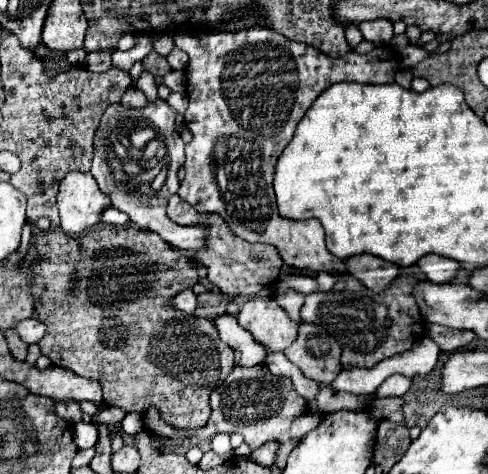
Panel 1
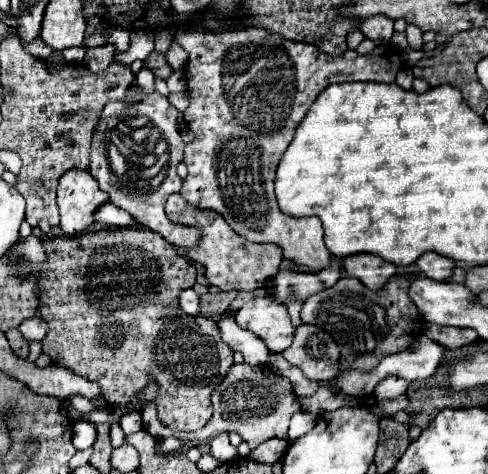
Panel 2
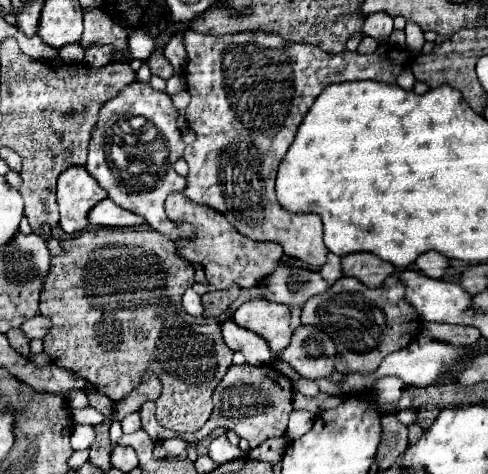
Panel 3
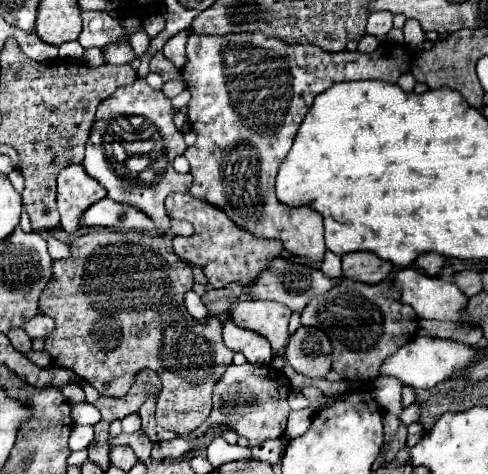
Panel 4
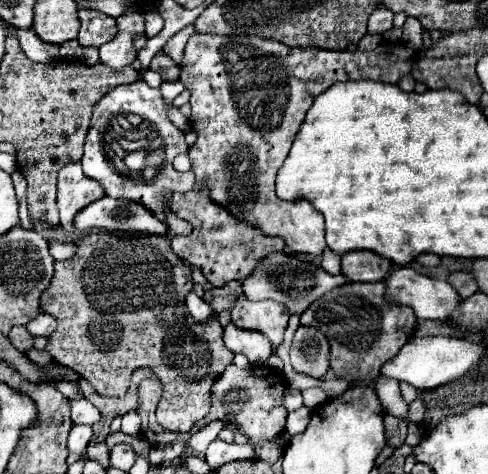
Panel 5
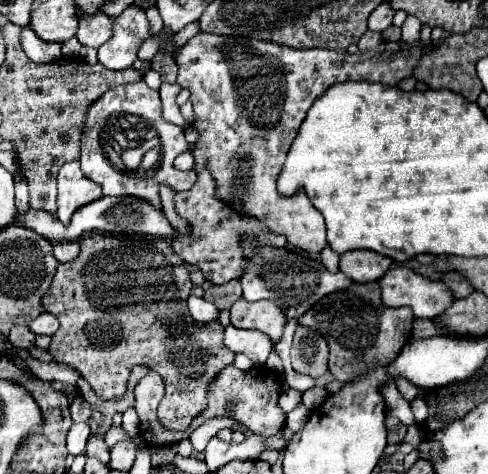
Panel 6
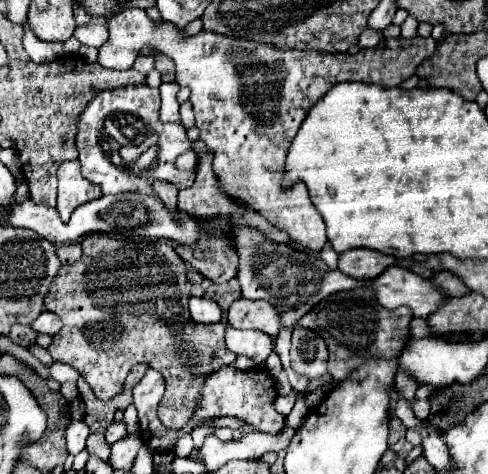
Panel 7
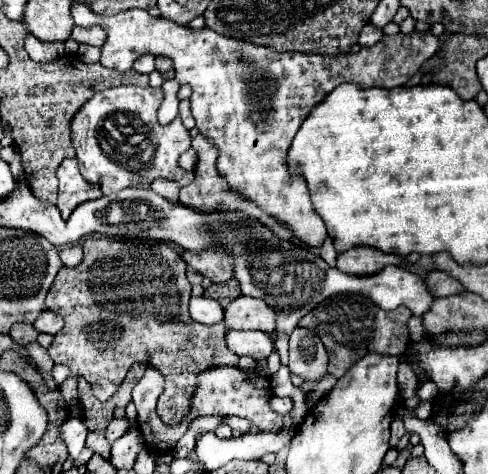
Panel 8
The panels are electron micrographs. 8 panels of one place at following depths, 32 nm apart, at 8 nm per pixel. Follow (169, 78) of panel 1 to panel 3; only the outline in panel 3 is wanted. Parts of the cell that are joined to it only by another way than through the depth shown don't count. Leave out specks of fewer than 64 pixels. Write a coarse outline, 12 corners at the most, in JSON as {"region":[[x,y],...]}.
{"region":[[180,74],[168,78],[168,94],[186,90],[186,80]]}

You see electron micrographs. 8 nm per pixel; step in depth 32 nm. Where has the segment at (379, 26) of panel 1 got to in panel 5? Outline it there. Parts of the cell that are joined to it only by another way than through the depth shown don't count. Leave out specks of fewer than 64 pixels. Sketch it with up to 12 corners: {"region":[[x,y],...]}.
{"region":[[376,8],[368,18],[370,34],[392,28],[392,12]]}

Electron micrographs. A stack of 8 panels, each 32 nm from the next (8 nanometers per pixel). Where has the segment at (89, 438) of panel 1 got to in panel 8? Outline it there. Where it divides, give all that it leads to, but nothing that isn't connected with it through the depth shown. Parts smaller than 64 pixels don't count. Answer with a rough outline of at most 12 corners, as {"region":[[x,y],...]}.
{"region":[[68,418],[60,434],[70,456],[84,448],[88,428],[80,418]]}

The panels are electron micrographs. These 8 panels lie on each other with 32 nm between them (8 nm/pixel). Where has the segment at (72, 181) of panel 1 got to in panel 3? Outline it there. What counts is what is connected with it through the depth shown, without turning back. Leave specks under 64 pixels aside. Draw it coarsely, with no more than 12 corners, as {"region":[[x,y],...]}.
{"region":[[74,166],[58,178],[60,228],[76,234],[88,212],[108,198],[100,184]]}

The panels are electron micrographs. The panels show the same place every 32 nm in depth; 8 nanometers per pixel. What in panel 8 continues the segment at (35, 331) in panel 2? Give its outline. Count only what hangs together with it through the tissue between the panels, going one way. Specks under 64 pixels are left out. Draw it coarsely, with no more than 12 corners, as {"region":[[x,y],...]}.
{"region":[[50,310],[32,324],[38,332],[58,334],[64,320]]}

